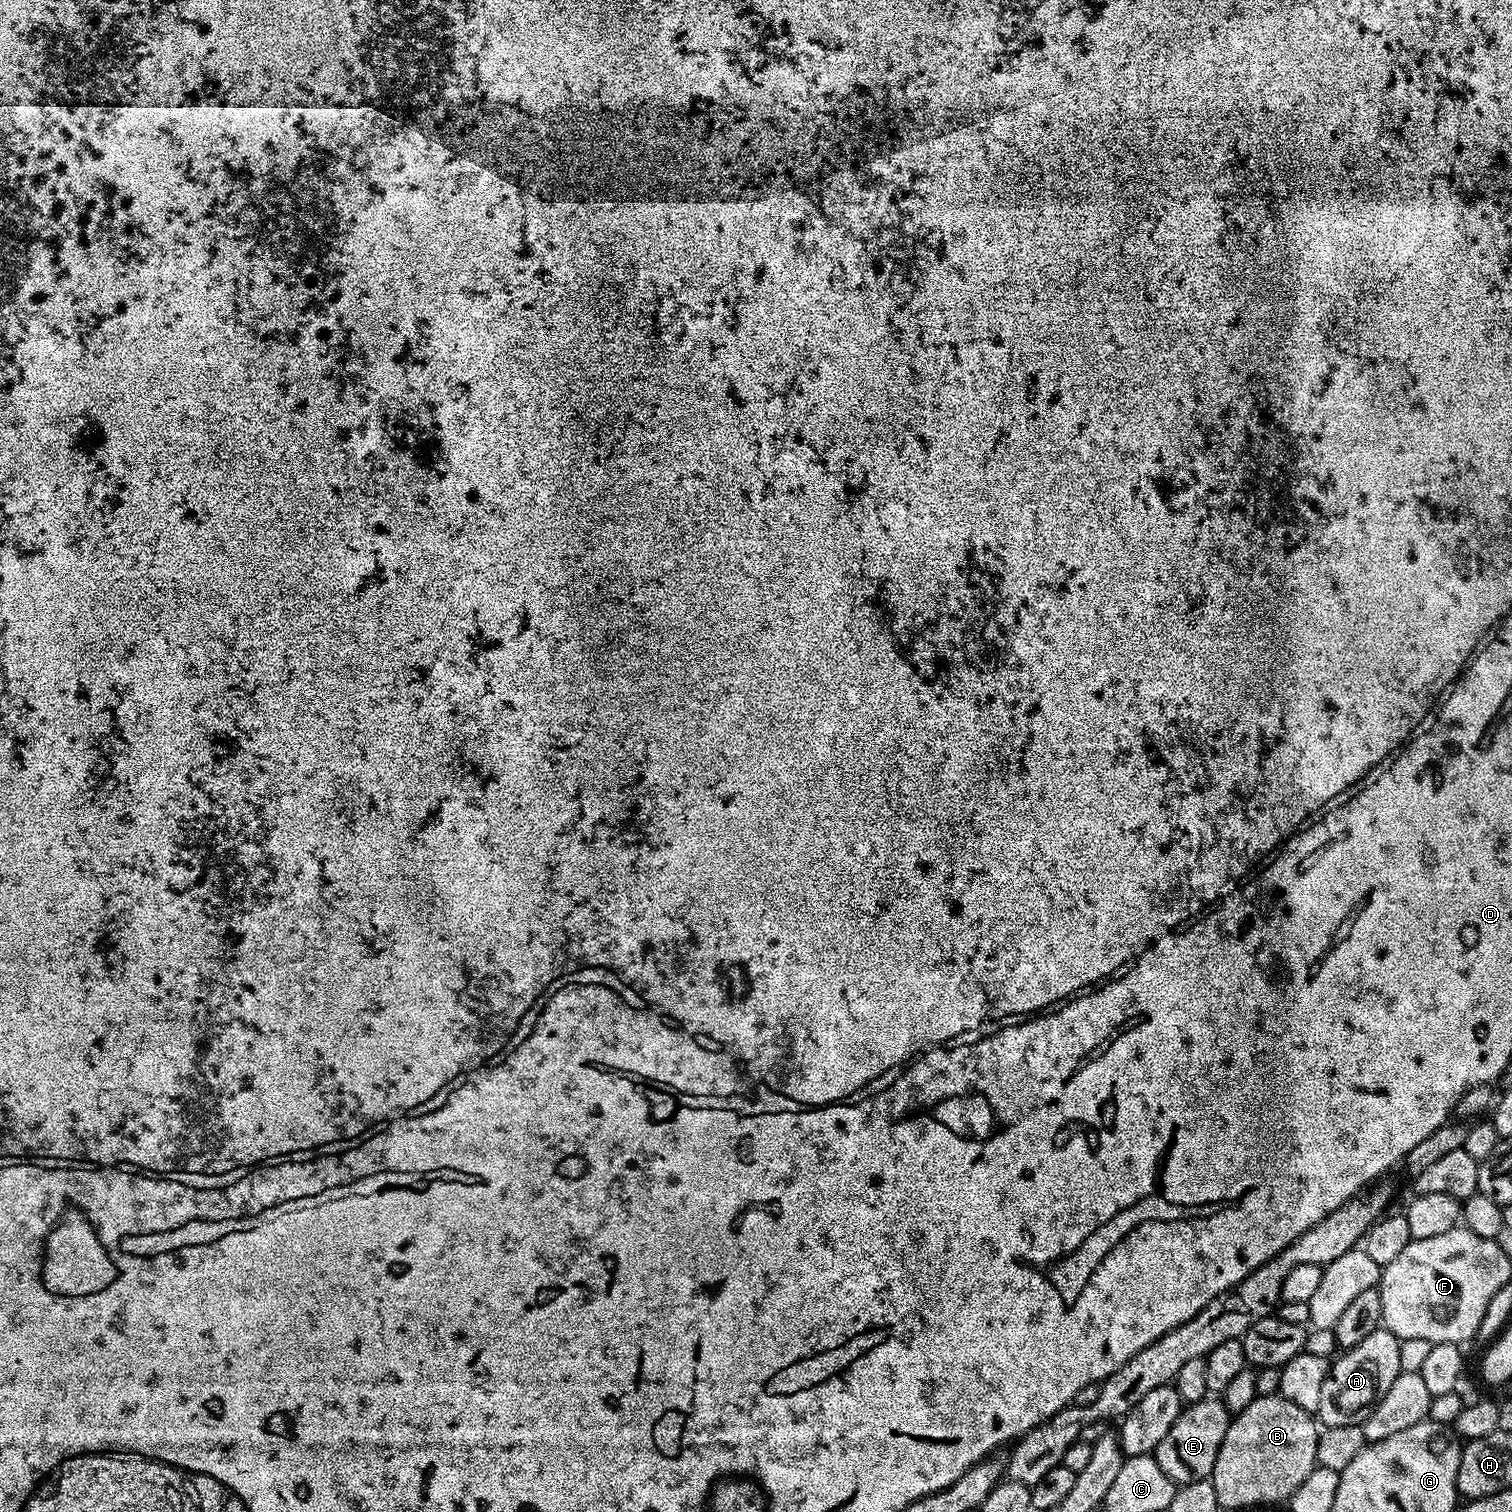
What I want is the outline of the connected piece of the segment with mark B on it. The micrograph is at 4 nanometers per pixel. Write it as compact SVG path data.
M1279 1394L1257 1395L1246 1410L1233 1415L1222 1450L1218 1450L1218 1462L1214 1462L1210 1479L1221 1509L1287 1501L1302 1478L1317 1467L1317 1435L1317 1421L1306 1410L1294 1406L1294 1402L1285 1400Z

